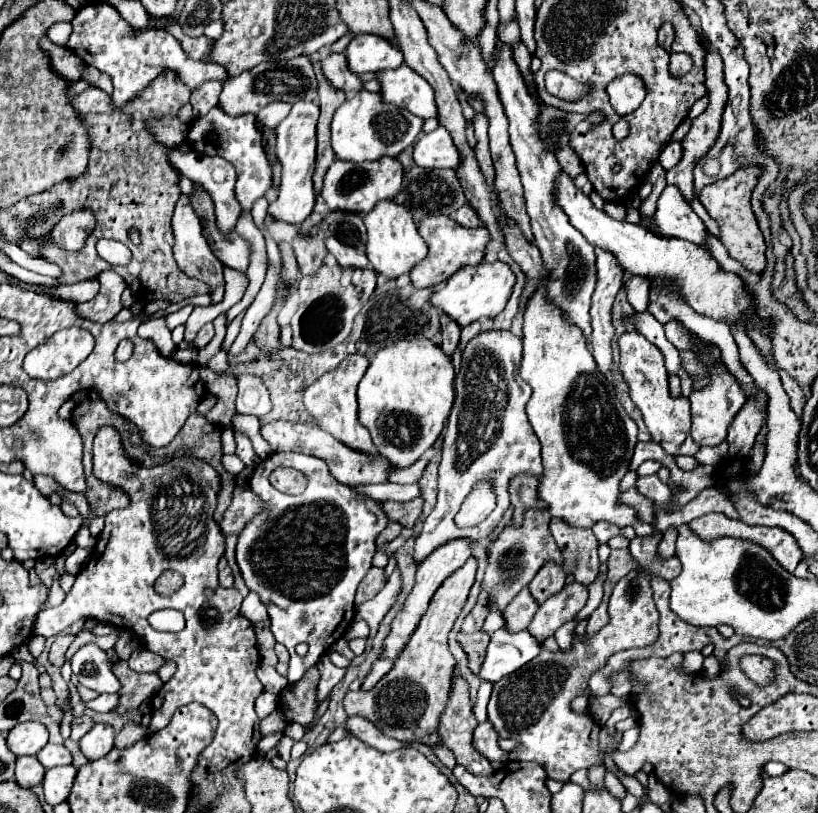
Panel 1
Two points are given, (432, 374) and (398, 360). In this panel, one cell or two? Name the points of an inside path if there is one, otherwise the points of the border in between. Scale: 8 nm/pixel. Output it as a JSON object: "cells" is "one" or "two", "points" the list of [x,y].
{"cells":"one","points":[[415,380]]}

